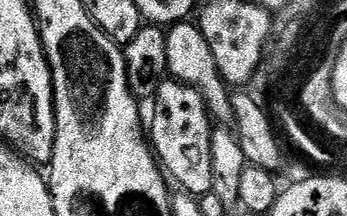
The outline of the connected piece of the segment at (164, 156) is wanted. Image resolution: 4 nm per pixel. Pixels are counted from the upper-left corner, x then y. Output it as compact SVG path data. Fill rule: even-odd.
M173 78L157 87L154 95L156 109L152 112L150 147L163 171L181 184L183 191L199 198L212 190L210 178L210 142L212 124L204 93L191 84Z

